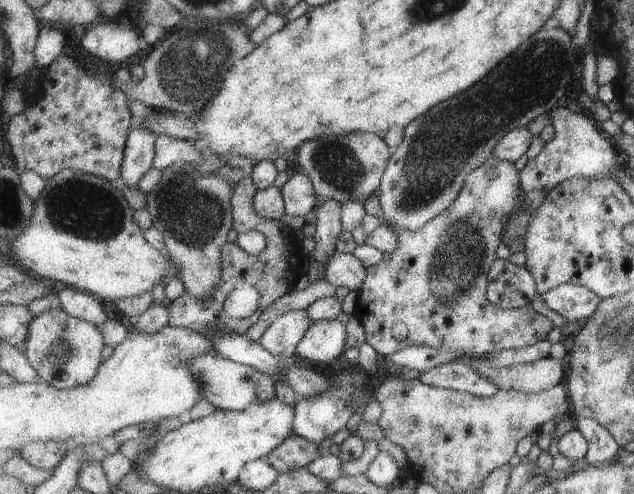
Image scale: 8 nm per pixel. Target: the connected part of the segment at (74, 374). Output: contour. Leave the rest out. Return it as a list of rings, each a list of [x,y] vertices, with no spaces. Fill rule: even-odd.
[[[58,307],[34,317],[25,344],[30,364],[43,381],[54,388],[66,390],[89,384],[94,379],[103,361],[101,351],[106,343],[98,325],[73,317]]]

